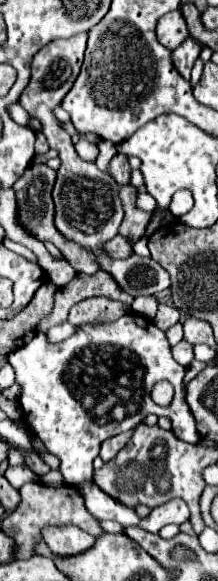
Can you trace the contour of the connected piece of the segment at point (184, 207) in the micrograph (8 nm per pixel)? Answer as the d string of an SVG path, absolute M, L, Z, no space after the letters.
M178 190L174 196L172 196L172 202L170 202L170 210L176 218L180 218L182 214L186 214L188 210L192 210L192 194L188 194L188 190Z

